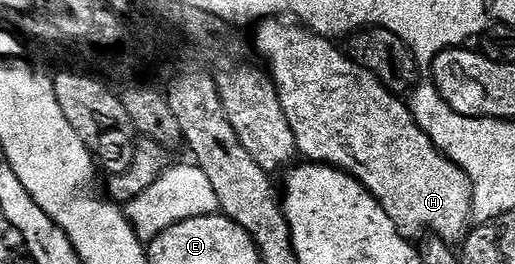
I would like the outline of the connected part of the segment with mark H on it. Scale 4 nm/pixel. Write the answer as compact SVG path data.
M284 17L262 18L256 23L257 42L255 38L256 53L266 62L267 73L272 78L279 100L285 109L287 120L291 124L291 132L295 132L295 140L297 141L297 149L302 155L306 154L309 162L319 162L326 166L336 166L339 170L346 170L355 180L363 183L366 190L371 192L371 196L375 196L375 200L387 212L387 216L391 216L391 220L395 224L397 231L410 240L417 240L420 234L425 234L428 230L434 230L439 237L445 242L460 243L466 237L467 231L471 226L473 217L473 185L471 180L463 173L455 163L450 162L446 158L445 153L435 148L435 144L427 136L427 132L423 130L415 120L413 113L409 111L408 105L398 95L388 90L372 72L367 71L361 66L360 62L355 62L350 55L340 50L337 46L332 46L328 42L325 34L316 34L304 24L298 24L293 20L286 20Z

